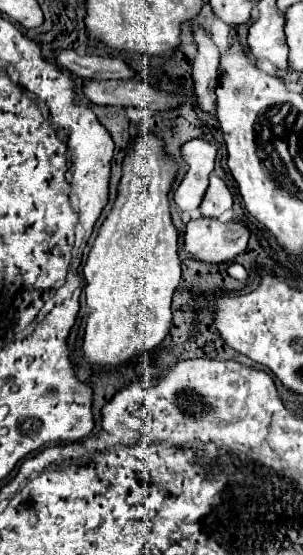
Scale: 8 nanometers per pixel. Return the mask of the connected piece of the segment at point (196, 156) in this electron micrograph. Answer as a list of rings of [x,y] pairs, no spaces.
[[[190,140],[182,146],[182,156],[188,166],[188,172],[174,192],[174,202],[180,210],[194,214],[206,194],[208,176],[214,170],[216,146],[206,140]]]

